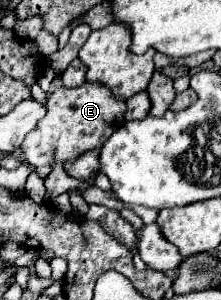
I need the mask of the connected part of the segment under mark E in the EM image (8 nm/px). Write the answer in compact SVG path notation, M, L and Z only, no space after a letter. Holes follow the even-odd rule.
M85 82L77 88L57 88L47 100L47 114L21 142L23 158L33 168L51 166L53 160L65 164L67 160L73 160L87 150L99 148L107 136L123 126L125 110L125 102L115 100L109 88L103 88L103 84ZM47 150L55 150L57 158L47 158Z

